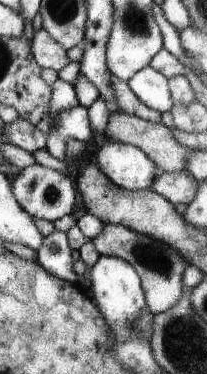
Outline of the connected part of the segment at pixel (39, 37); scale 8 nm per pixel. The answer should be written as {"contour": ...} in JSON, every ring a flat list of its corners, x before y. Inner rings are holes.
{"contour":[[43,27,33,33,32,50,38,65,42,68,52,68,59,72,70,63,65,46]]}

